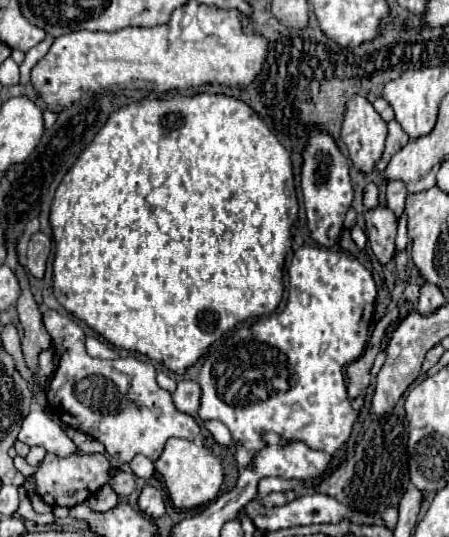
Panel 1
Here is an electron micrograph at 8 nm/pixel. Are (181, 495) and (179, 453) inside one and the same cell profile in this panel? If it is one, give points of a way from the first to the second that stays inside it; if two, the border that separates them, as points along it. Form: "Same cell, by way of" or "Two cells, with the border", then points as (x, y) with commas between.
Same cell, by way of (187, 474)

